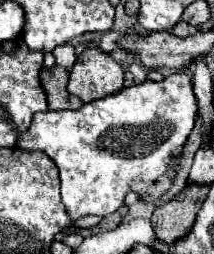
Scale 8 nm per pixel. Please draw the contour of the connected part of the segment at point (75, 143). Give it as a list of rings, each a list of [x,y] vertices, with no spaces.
[[[169,75],[161,83],[155,83],[155,81],[149,81],[147,79],[147,81],[143,81],[139,85],[125,87],[125,89],[121,89],[121,91],[109,95],[109,97],[97,99],[93,103],[87,103],[87,105],[83,105],[77,111],[43,111],[43,113],[35,113],[35,117],[31,121],[31,127],[27,131],[23,131],[23,133],[17,133],[17,147],[23,149],[23,151],[41,151],[41,153],[45,153],[47,157],[51,157],[55,161],[55,165],[59,169],[62,201],[69,217],[73,221],[77,221],[77,219],[81,219],[85,215],[107,217],[123,205],[123,199],[125,199],[125,195],[129,191],[139,193],[139,197],[145,197],[147,195],[147,201],[157,201],[163,195],[163,191],[167,191],[171,187],[171,179],[175,175],[173,167],[177,165],[173,161],[173,157],[181,151],[187,135],[191,133],[193,123],[195,123],[195,115],[197,115],[197,101],[195,101],[195,95],[193,95],[193,83],[191,83],[191,79],[187,75]]]

